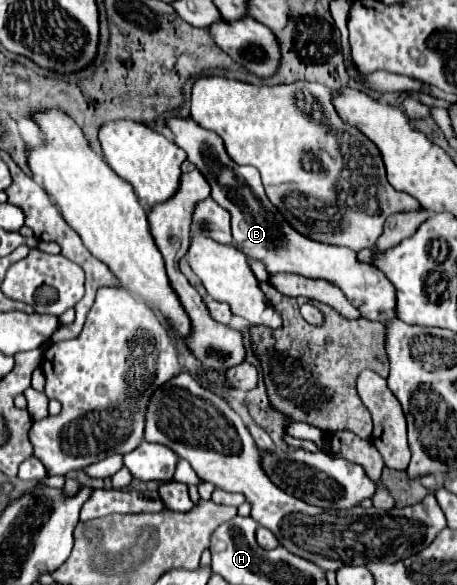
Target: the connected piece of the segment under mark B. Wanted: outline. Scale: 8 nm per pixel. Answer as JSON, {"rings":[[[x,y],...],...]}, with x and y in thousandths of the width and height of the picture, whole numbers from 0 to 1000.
{"rings":[[[368,198],[363,205],[363,215],[372,219],[372,226],[381,229],[381,246],[394,250],[407,263],[411,263],[411,274],[446,297],[446,304],[455,308],[464,328],[460,335],[503,362],[508,369],[508,403],[512,403],[512,417],[516,424],[525,424],[543,441],[556,441],[556,444],[573,444],[586,458],[591,468],[604,468],[604,465],[643,465],[643,468],[656,468],[656,472],[670,472],[670,475],[709,475],[709,479],[722,479],[731,482],[740,492],[753,496],[757,509],[792,533],[796,544],[805,547],[827,547],[827,550],[840,550],[840,547],[853,547],[862,544],[862,520],[867,520],[867,496],[858,492],[853,479],[827,462],[827,458],[814,458],[810,451],[792,451],[779,444],[779,431],[775,427],[761,427],[753,421],[718,421],[718,417],[705,417],[705,414],[687,414],[661,400],[652,400],[621,373],[617,366],[595,352],[595,345],[586,342],[586,335],[578,332],[578,318],[569,311],[569,297],[560,287],[551,284],[525,284],[516,280],[499,263],[495,263],[495,253],[490,253],[490,243],[486,236],[473,229],[473,226],[460,226],[451,219],[442,219],[433,209],[425,209],[420,198],[411,202],[398,202],[398,198]]]}

